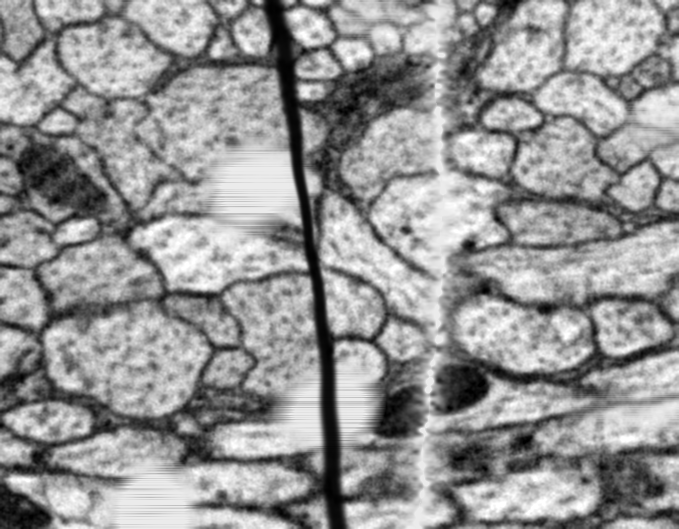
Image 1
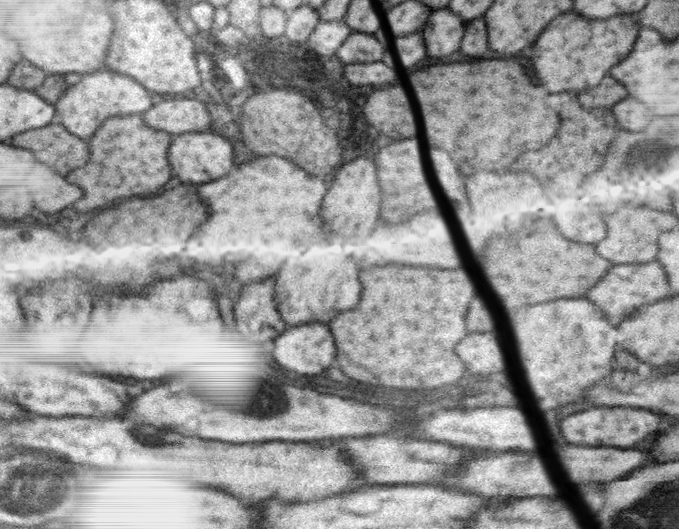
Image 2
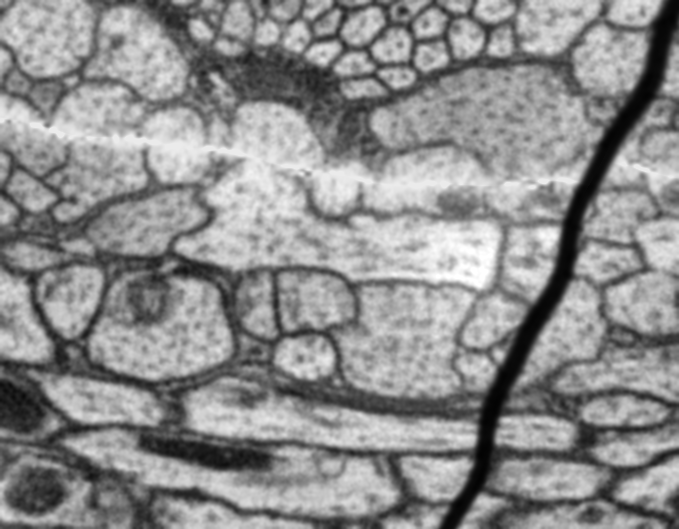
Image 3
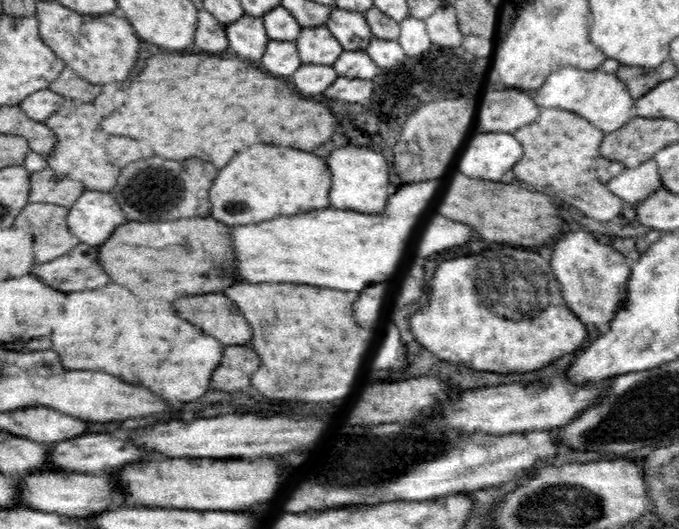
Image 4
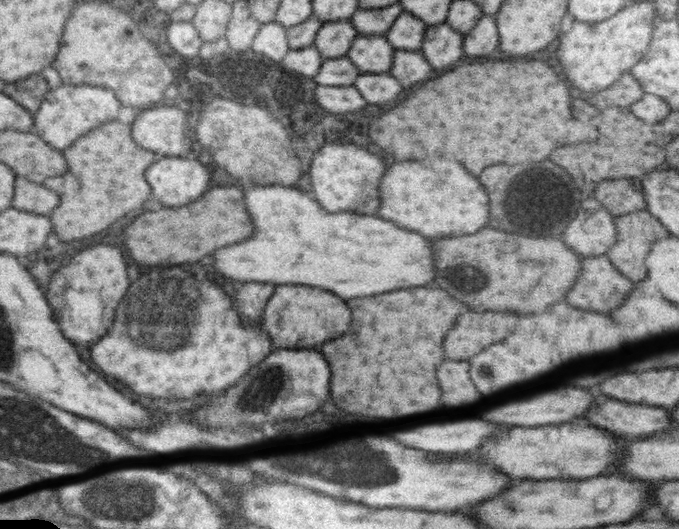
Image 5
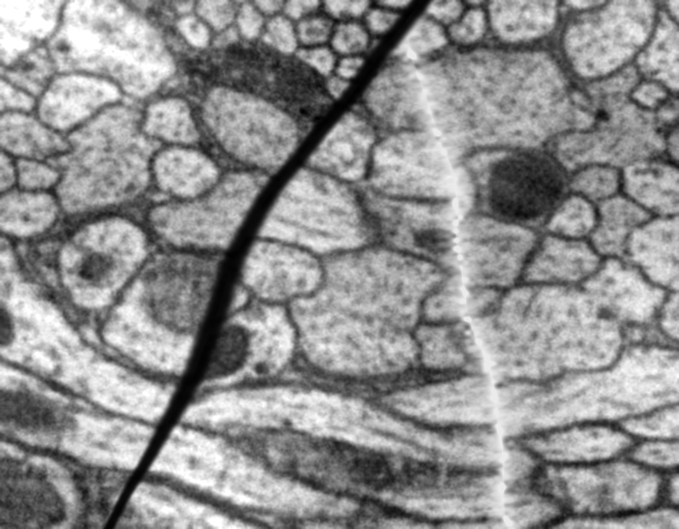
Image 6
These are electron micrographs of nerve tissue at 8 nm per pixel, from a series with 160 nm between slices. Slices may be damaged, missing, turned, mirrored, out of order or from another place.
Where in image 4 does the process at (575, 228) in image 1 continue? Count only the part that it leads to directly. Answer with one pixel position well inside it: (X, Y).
(503, 213)

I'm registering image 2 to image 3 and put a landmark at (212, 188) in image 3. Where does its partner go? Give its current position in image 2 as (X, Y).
(233, 181)

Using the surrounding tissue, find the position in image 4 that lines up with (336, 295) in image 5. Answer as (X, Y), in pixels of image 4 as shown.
(371, 287)

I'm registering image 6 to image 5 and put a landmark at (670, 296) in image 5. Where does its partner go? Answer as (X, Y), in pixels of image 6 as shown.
(659, 273)

